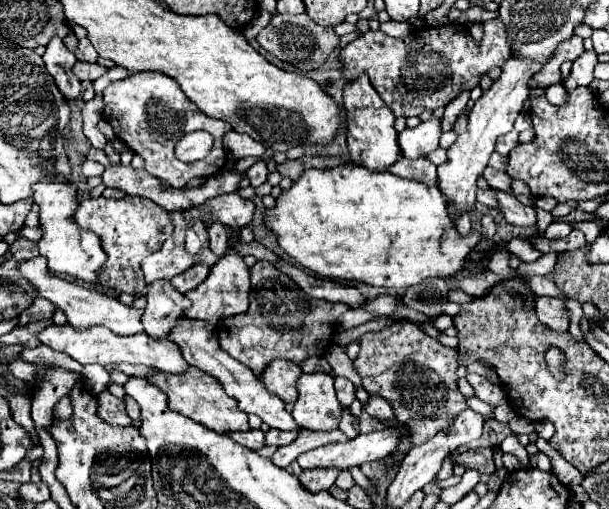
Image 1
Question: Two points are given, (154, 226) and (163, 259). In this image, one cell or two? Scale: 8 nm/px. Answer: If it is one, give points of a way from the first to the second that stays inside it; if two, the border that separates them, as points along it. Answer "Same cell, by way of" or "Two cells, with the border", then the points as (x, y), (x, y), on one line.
Two cells, with the border (148, 284), (145, 281), (141, 265), (150, 254), (161, 250), (163, 243), (173, 234), (173, 224), (168, 210)

